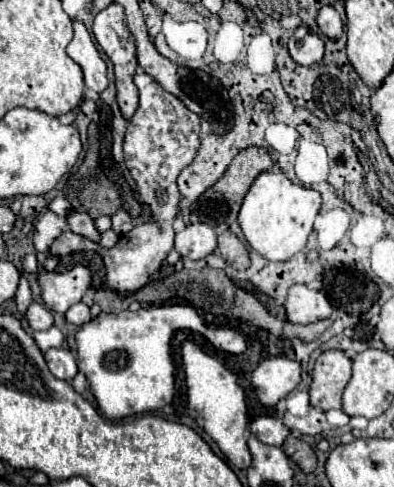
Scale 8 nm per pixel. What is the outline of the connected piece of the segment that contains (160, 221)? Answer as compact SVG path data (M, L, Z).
M140 71L134 77L134 83L140 91L140 105L134 117L128 121L128 131L124 139L124 163L138 183L140 201L152 207L152 223L144 223L138 229L128 233L128 241L124 245L116 245L112 249L104 249L94 241L82 239L72 231L62 233L50 247L56 255L67 255L71 251L94 251L102 255L106 265L106 285L118 293L132 293L144 287L150 275L160 267L166 259L168 251L174 247L174 229L172 221L178 215L180 193L176 187L178 173L192 163L200 147L200 117L194 115L176 95L170 95L162 89L154 77Z

